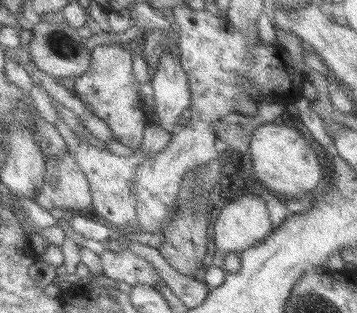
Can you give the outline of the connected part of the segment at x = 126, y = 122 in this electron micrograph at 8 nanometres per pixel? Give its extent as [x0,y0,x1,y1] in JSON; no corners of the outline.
[74,45,149,150]

